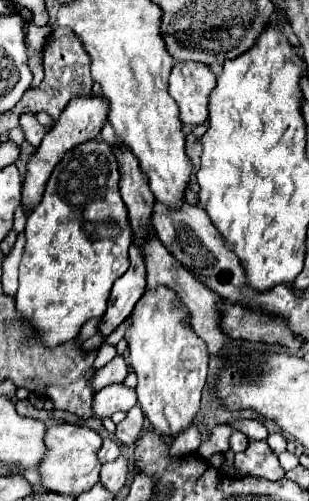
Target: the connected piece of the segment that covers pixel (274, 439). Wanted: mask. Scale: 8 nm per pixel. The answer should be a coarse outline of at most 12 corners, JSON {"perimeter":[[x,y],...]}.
{"perimeter":[[271,433],[267,437],[269,447],[275,455],[287,449],[287,441],[281,433]]}

